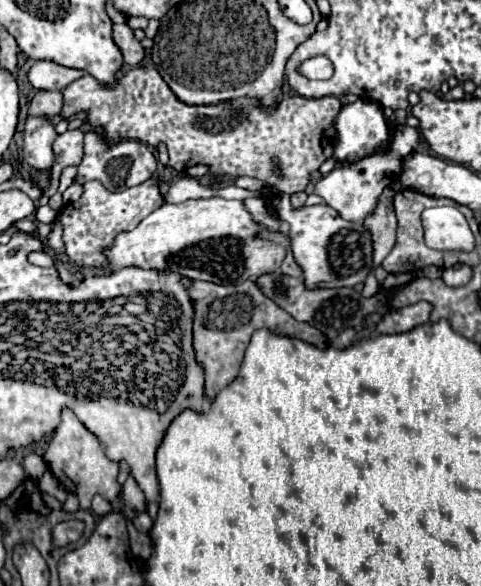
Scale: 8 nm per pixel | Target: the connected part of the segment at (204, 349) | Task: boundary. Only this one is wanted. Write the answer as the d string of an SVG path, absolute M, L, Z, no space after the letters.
M245 280L235 286L219 286L213 282L193 282L189 288L191 300L195 300L195 352L199 362L205 366L205 392L213 398L221 388L235 380L243 352L249 344L249 338L259 328L269 328L277 334L287 334L309 342L317 348L325 348L325 336L307 322L297 322L293 316L283 312L273 300L259 292L253 280Z

